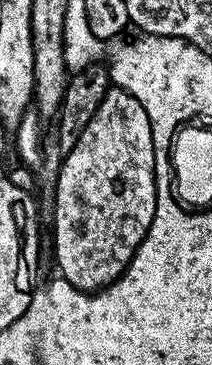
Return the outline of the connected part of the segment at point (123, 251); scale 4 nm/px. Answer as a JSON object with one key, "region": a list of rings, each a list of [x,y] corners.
{"region":[[[109,86],[97,112],[82,130],[77,143],[63,156],[56,176],[55,210],[50,219],[52,245],[56,249],[59,274],[72,287],[95,293],[109,287],[123,275],[138,245],[154,221],[156,208],[156,174],[154,173],[154,137],[150,117],[142,109],[142,101],[130,97],[128,91]]]}

